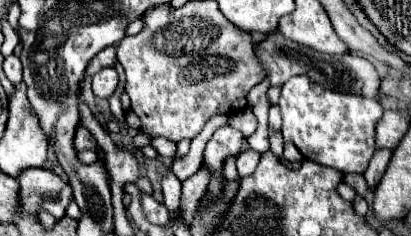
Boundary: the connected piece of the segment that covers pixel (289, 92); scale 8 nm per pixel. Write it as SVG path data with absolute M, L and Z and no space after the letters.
M295 76L283 84L279 108L285 142L293 142L307 160L339 172L363 174L367 170L375 152L375 124L383 116L379 100L326 90L307 76Z

